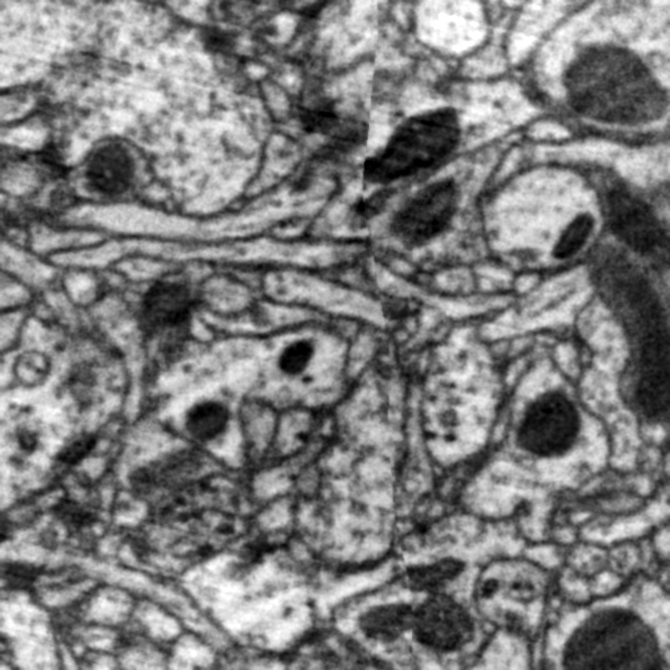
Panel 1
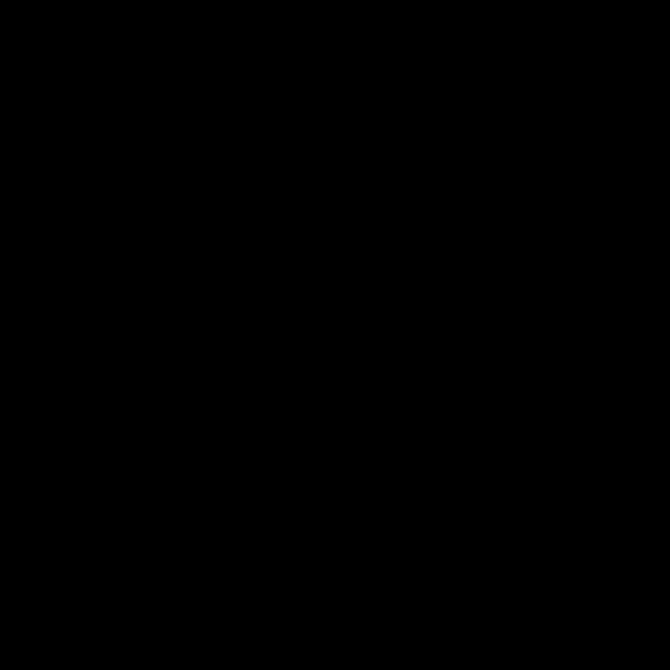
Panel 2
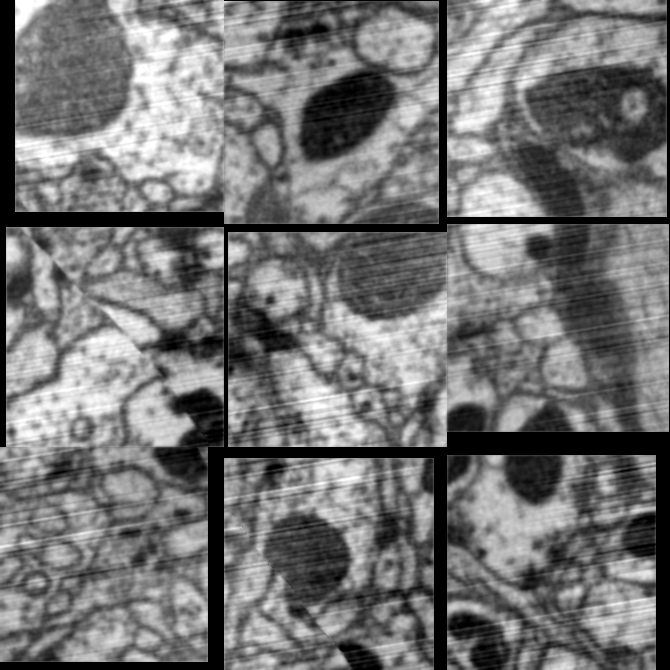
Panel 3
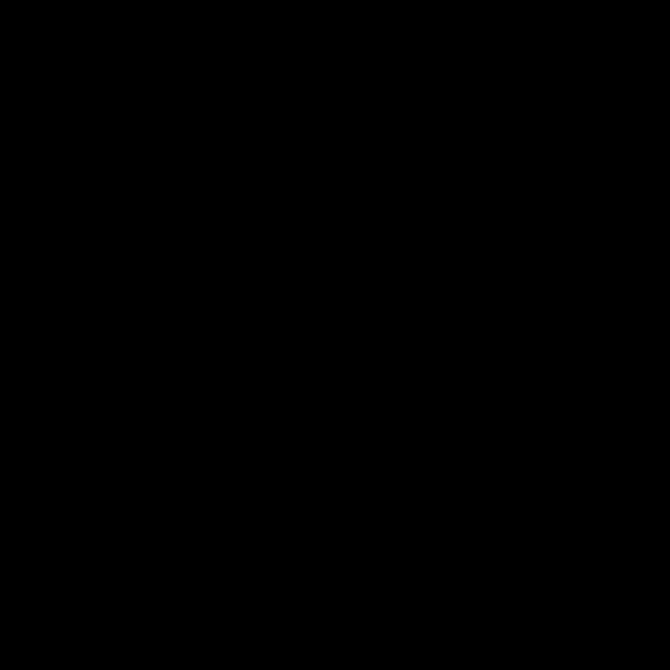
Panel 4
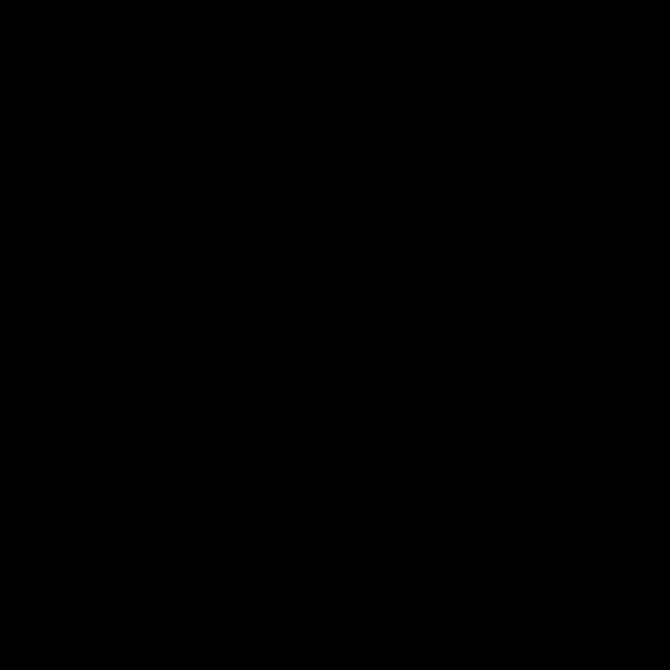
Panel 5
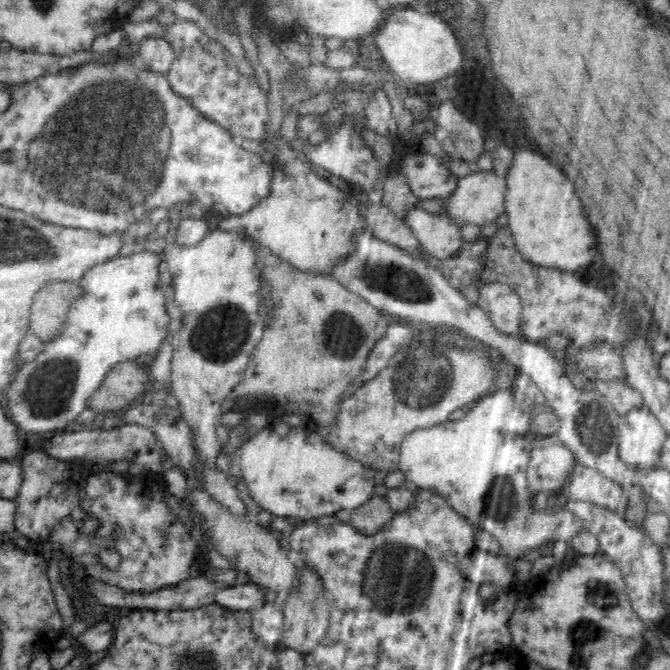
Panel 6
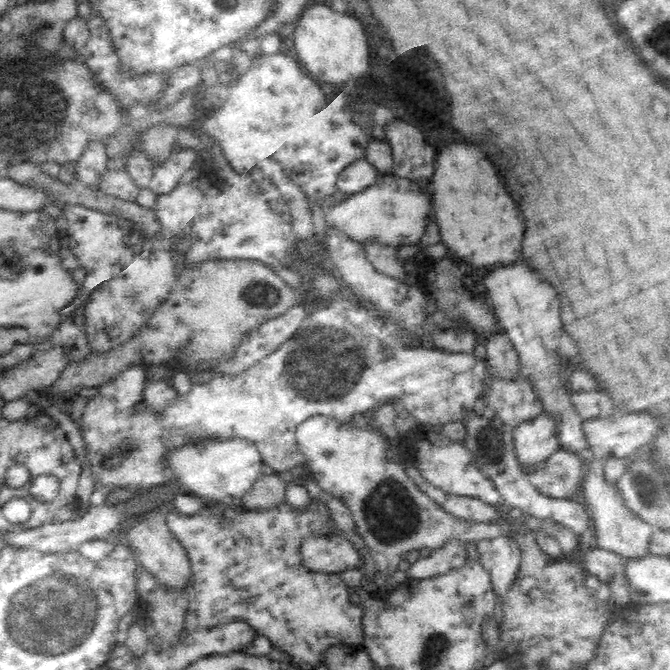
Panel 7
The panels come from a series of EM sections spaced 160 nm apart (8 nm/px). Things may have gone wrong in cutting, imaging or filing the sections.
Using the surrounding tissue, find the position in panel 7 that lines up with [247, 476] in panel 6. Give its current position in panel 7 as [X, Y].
[135, 436]

